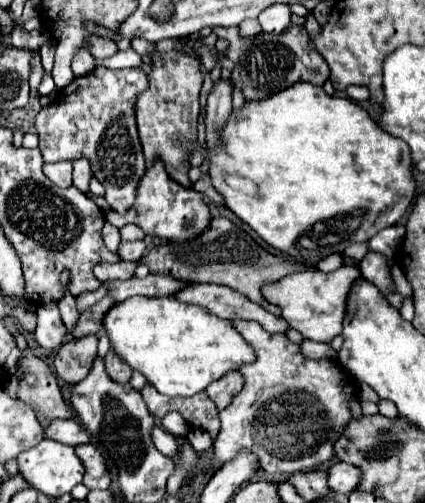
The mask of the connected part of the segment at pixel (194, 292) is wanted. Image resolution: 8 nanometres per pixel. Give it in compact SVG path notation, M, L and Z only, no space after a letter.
M190 284L174 294L176 300L196 304L210 314L226 320L256 320L268 332L286 332L284 318L270 314L262 306L256 306L240 292L218 284Z

